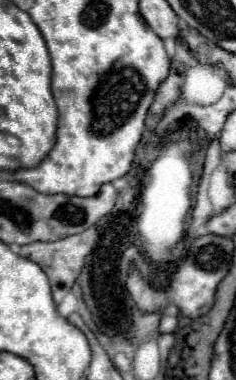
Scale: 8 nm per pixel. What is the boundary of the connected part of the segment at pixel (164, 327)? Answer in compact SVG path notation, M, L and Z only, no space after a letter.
M163 314L161 322L159 322L159 334L169 334L169 332L175 332L175 328L177 328L177 316Z

